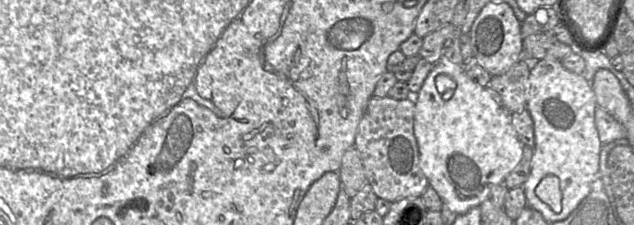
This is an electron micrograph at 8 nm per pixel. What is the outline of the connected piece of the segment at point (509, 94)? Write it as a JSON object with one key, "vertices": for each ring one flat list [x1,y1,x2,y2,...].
{"vertices":[[521,59,506,73,492,76,489,86,501,97,504,109,520,113,526,109,531,63]]}

